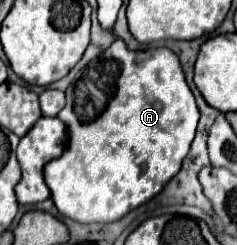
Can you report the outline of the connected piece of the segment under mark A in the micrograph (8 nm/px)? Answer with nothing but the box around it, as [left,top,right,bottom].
[44,40,200,224]

